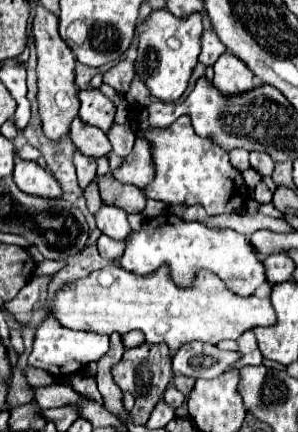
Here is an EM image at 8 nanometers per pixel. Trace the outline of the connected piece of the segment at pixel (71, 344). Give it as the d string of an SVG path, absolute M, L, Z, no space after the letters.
M47 317L35 333L33 351L29 355L29 365L47 371L53 377L69 377L73 373L81 373L81 369L85 369L87 363L99 361L103 357L103 353L107 353L107 349L109 349L109 337L107 335L79 333L79 331L63 329L61 325L55 325L51 321L51 317Z

